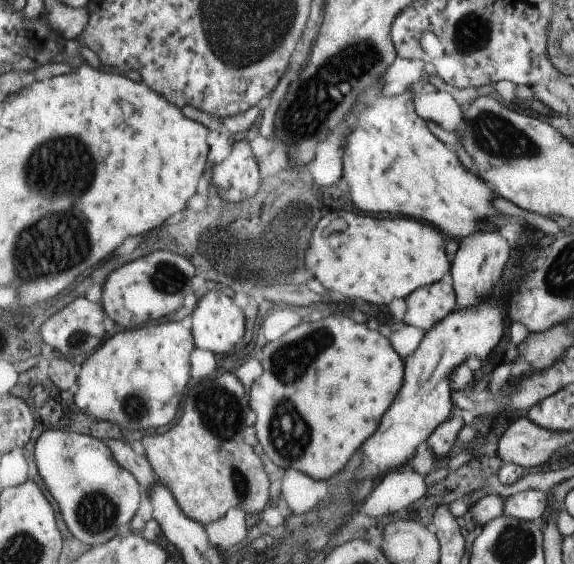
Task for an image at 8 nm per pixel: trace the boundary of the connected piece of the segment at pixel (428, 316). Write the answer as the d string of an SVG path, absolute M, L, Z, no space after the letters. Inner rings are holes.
M437 282L427 288L419 288L407 298L407 311L403 320L412 327L431 330L437 322L447 318L457 308L456 290L453 284Z

